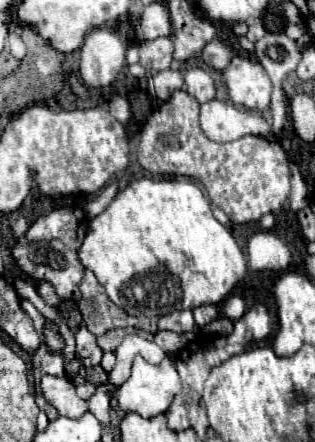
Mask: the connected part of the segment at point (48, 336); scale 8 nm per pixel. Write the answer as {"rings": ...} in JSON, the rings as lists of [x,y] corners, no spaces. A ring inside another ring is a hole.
{"rings":[[[46,320],[44,324],[44,344],[50,354],[60,354],[64,348],[64,338],[60,334],[60,328],[52,320]]]}

